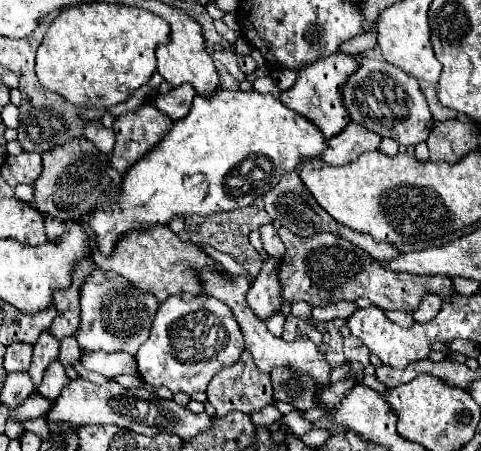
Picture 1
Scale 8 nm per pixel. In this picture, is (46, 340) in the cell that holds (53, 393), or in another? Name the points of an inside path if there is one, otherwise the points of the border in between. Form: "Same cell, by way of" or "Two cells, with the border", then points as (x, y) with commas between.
Two cells, with the border (38, 392), (38, 386), (41, 384), (43, 373), (47, 370), (47, 367), (51, 363), (53, 363), (53, 361), (58, 360)

